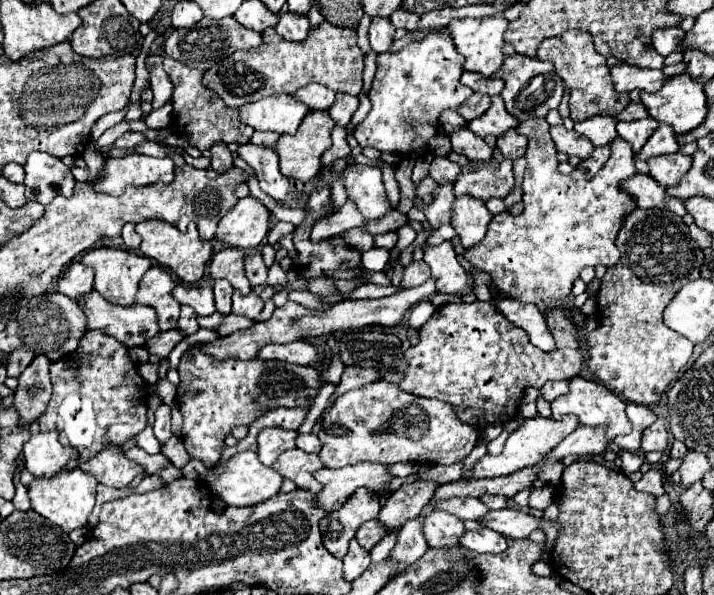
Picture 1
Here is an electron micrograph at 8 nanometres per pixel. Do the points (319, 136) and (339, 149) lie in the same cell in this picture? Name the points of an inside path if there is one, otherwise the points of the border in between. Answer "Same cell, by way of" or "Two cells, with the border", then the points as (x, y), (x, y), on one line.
Two cells, with the border (318, 178), (323, 153), (326, 150), (328, 150), (328, 148), (330, 148), (330, 146), (332, 145), (331, 133), (337, 125)

